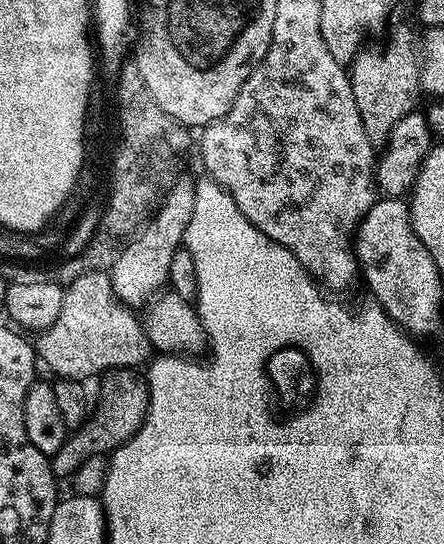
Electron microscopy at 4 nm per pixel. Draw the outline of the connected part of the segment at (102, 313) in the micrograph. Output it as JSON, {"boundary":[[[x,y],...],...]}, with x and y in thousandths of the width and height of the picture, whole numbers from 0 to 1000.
{"boundary":[[[200,498],[173,509],[149,522],[128,590],[86,610],[83,653],[95,673],[99,667],[140,697],[180,700],[261,678],[320,676],[342,658],[345,640],[320,592],[295,579],[297,566],[255,539],[241,498]]]}

